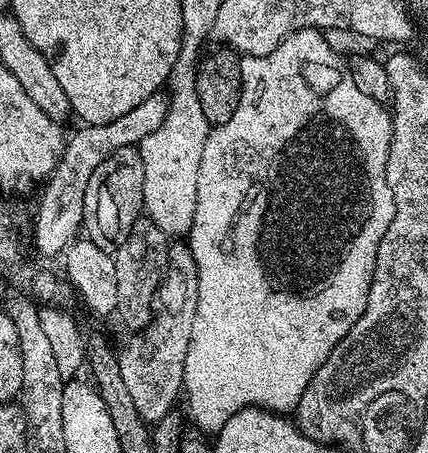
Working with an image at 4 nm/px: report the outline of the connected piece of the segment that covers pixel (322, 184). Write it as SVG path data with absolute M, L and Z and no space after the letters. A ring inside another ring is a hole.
M313 29L313 30L311 30L311 31L295 31L295 32L294 32L294 33L293 33L293 34L292 34L292 35L291 35L291 36L290 36L290 37L286 37L286 41L282 41L282 42L281 42L281 43L280 43L280 44L279 44L279 45L278 45L278 49L274 49L274 50L273 50L273 51L272 51L272 52L271 52L271 53L269 53L269 55L250 55L250 56L247 56L247 58L245 58L245 59L244 59L244 60L243 60L243 62L241 62L241 64L240 64L240 72L241 72L241 73L242 73L242 81L243 81L243 82L244 82L244 84L243 84L243 85L242 85L242 97L241 97L241 98L240 98L240 100L239 100L239 101L238 101L238 109L234 109L234 117L230 117L230 121L226 121L226 122L225 122L225 123L223 123L223 124L222 124L222 126L220 126L220 127L212 127L212 128L211 128L211 130L209 130L209 133L208 133L208 140L207 140L207 141L206 141L206 149L202 149L202 162L203 162L203 167L201 167L201 168L198 168L198 170L199 170L199 171L200 171L200 195L199 195L199 210L198 210L198 211L197 211L197 212L196 212L196 219L197 219L197 221L198 221L198 222L196 222L196 225L195 225L195 235L193 235L193 243L195 243L195 251L197 251L197 255L196 255L196 257L197 257L197 259L199 259L199 262L200 262L200 272L201 272L201 273L200 273L200 292L201 292L201 293L202 293L202 294L201 294L201 295L200 295L200 310L199 310L199 318L198 318L198 319L196 319L196 325L195 325L195 328L194 328L194 330L193 330L193 333L192 333L192 334L191 334L191 336L190 336L190 345L189 345L189 351L188 351L188 352L187 352L187 353L186 353L186 363L185 363L185 371L184 371L184 383L183 383L183 394L184 394L184 395L185 395L185 396L186 396L186 397L187 397L187 395L188 395L188 409L187 409L187 408L186 408L186 411L187 411L187 414L188 414L188 415L189 415L189 416L190 416L190 419L191 419L191 415L190 415L190 414L192 414L192 419L193 419L193 421L194 421L194 422L196 422L196 423L197 423L197 425L198 425L198 426L200 426L200 427L201 427L201 428L200 428L200 427L197 427L197 428L199 428L199 430L200 430L200 431L201 431L201 432L204 432L204 433L209 433L209 432L208 432L208 431L212 431L212 432L211 432L211 433L218 433L218 432L219 432L219 431L221 431L221 430L222 430L222 429L223 429L223 427L224 427L224 426L225 426L225 425L226 425L226 421L230 421L230 417L234 417L234 413L238 413L238 412L239 412L239 411L241 411L241 410L242 410L242 409L246 409L246 408L247 408L247 407L263 407L263 408L264 408L264 410L266 410L266 411L274 411L274 412L277 412L277 413L292 413L292 412L295 412L295 410L296 410L296 406L297 406L297 405L298 405L298 401L299 401L299 400L300 400L300 398L301 398L301 397L302 397L302 393L306 393L306 385L310 385L310 381L311 381L311 380L312 380L312 378L313 378L313 377L314 377L314 373L318 373L318 369L319 369L319 368L320 368L320 367L323 367L323 366L325 366L325 364L327 364L327 361L328 361L328 358L329 358L329 357L330 357L330 353L331 353L331 352L332 352L332 351L335 351L335 350L337 350L337 348L339 348L339 347L340 347L340 346L341 346L341 344L343 344L343 343L344 343L344 342L345 342L345 340L347 340L347 339L348 339L348 338L349 338L349 336L351 336L351 335L352 335L352 334L353 334L353 332L355 332L355 330L356 330L356 322L357 322L357 321L358 321L358 317L362 317L362 313L363 313L363 312L364 312L364 310L365 310L365 309L366 309L366 297L367 297L367 296L368 296L368 294L369 294L369 293L370 293L370 285L371 285L371 284L372 284L372 274L373 274L373 273L374 273L374 265L375 265L375 264L376 264L376 254L377 254L377 253L378 253L378 245L379 245L379 244L380 244L380 242L381 242L381 241L382 241L382 237L383 237L383 236L384 236L384 234L385 234L385 233L386 233L386 229L390 229L390 221L394 221L394 193L393 193L393 192L392 192L392 190L391 190L391 189L390 189L390 185L386 185L386 157L387 157L387 156L388 156L388 154L389 154L389 153L390 153L390 141L391 141L391 140L392 140L392 116L391 116L391 114L390 114L390 111L389 111L389 108L388 108L388 107L387 107L387 106L385 106L385 104L383 104L383 103L380 103L380 102L379 102L379 101L378 101L378 100L374 100L374 98L373 98L373 97L368 97L368 96L366 96L366 94L365 94L365 93L362 93L362 92L361 92L361 90L360 90L360 89L358 89L358 86L357 86L357 85L355 85L355 81L356 81L356 79L355 79L355 78L354 78L354 76L353 76L353 75L352 75L352 68L351 68L351 66L349 66L349 64L348 64L348 63L347 63L347 62L346 62L346 59L345 59L345 63L344 63L344 59L343 59L343 57L342 57L342 56L340 56L340 55L339 55L339 53L338 53L338 52L336 52L336 51L335 51L335 49L334 49L334 48L332 48L332 47L331 47L331 45L330 45L330 44L328 44L328 43L327 43L327 41L326 41L326 40L324 40L324 39L327 39L327 38L326 38L326 35L325 35L325 32L322 32L322 31L318 31L318 30L315 30L315 29ZM215 215L224 215L224 219L220 219L220 223L228 223L228 229L229 229L229 230L228 230L228 231L224 231L224 235L220 235L220 243L219 243L219 244L218 244L218 246L219 246L219 247L220 247L220 252L218 252L218 253L217 253L217 255L208 255L208 259L216 259L216 263L204 263L204 235L208 235L208 223L212 223L212 218L213 218L213 217L214 217L214 216L215 216ZM232 223L236 223L236 227L237 227L237 230L236 230L236 231L232 231Z

